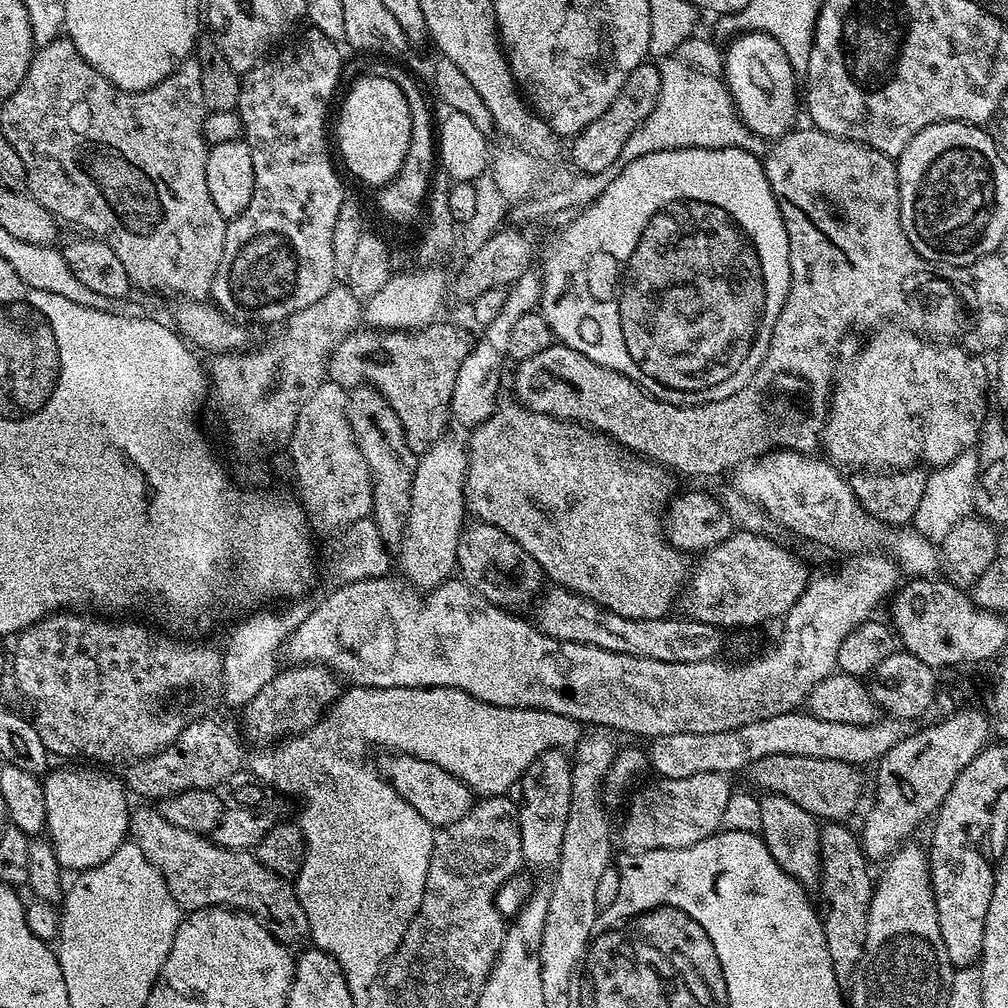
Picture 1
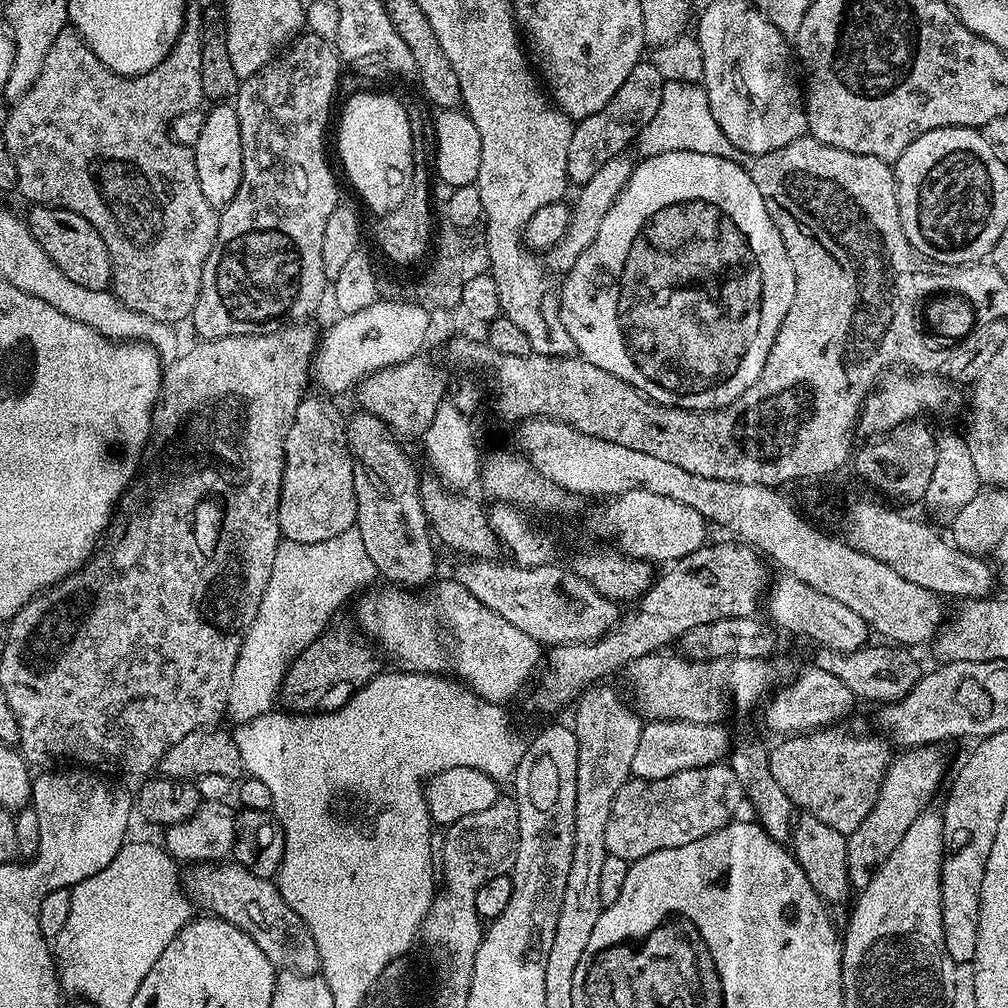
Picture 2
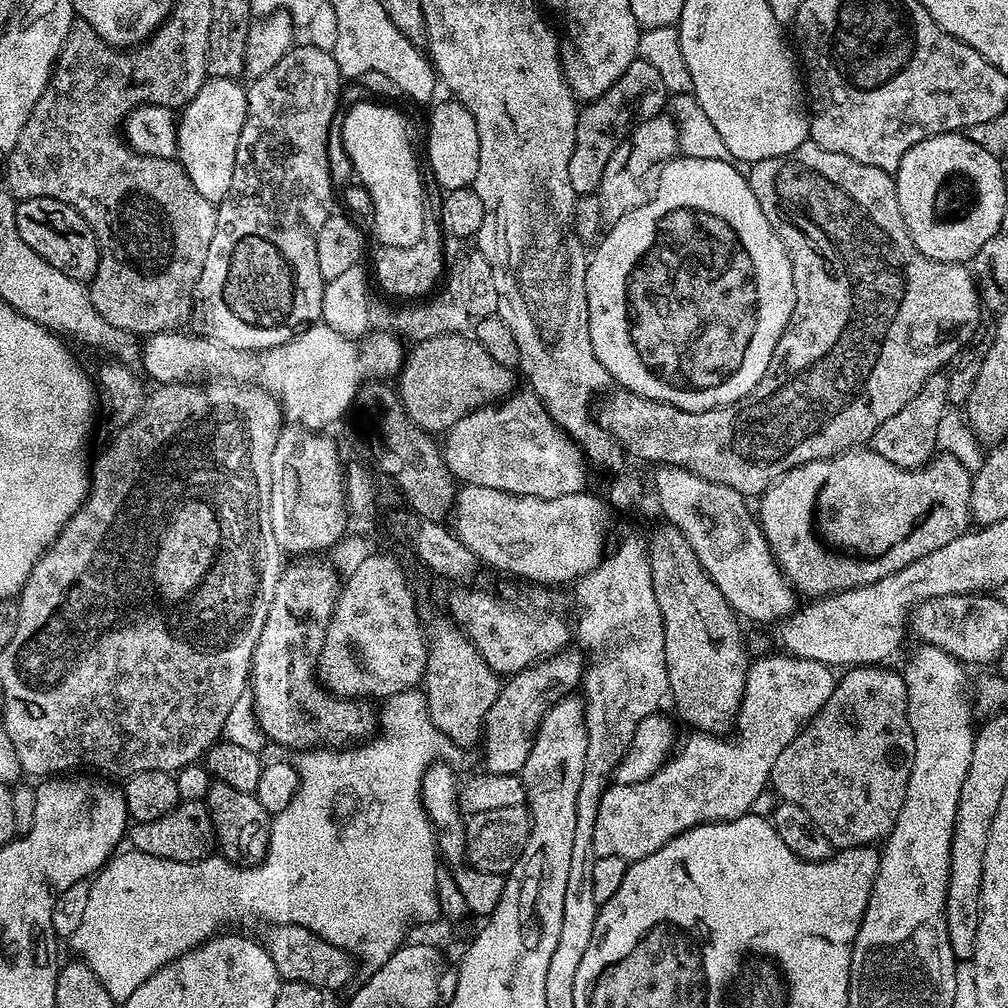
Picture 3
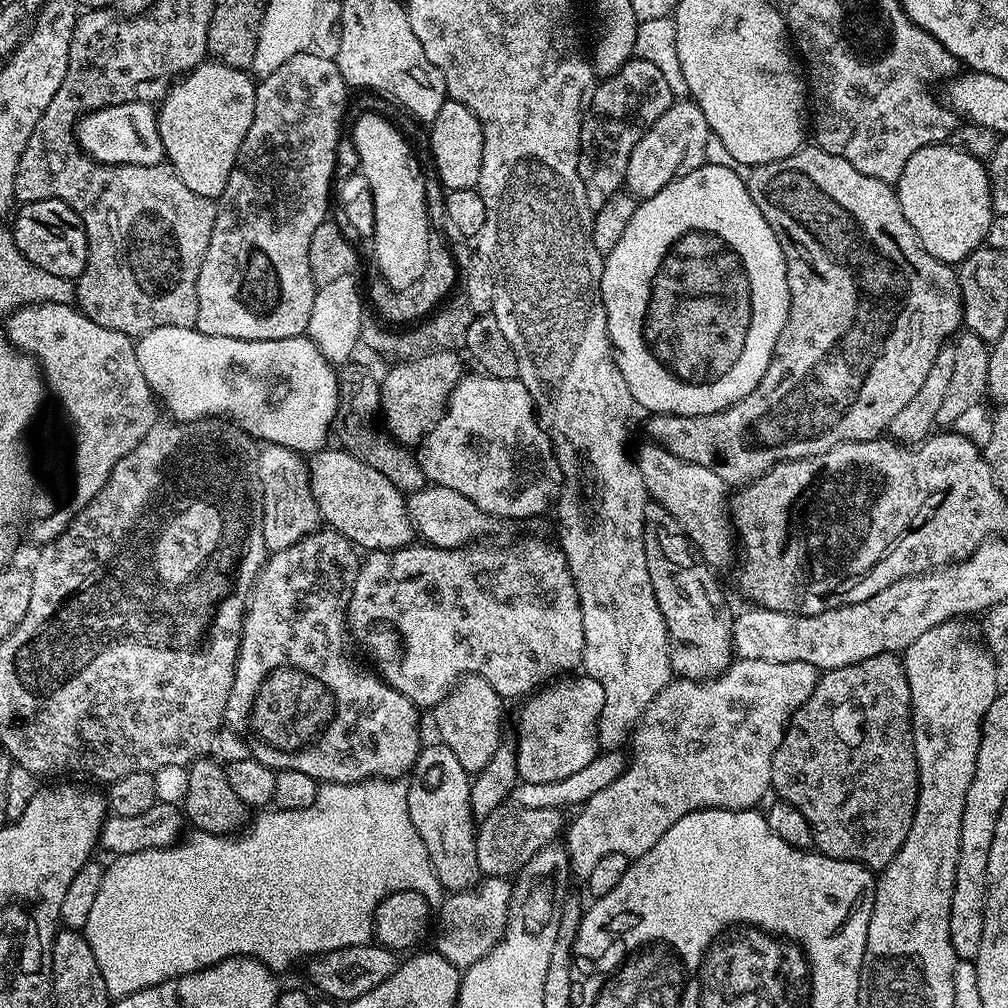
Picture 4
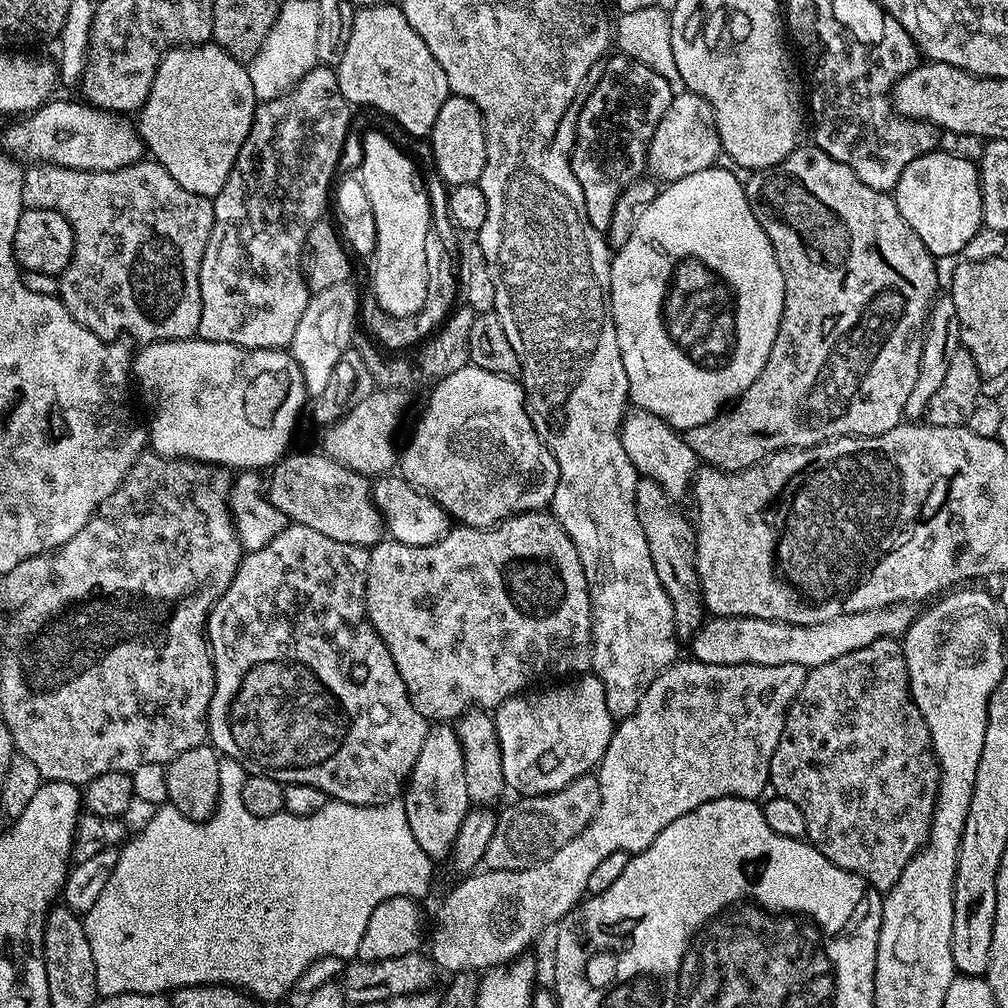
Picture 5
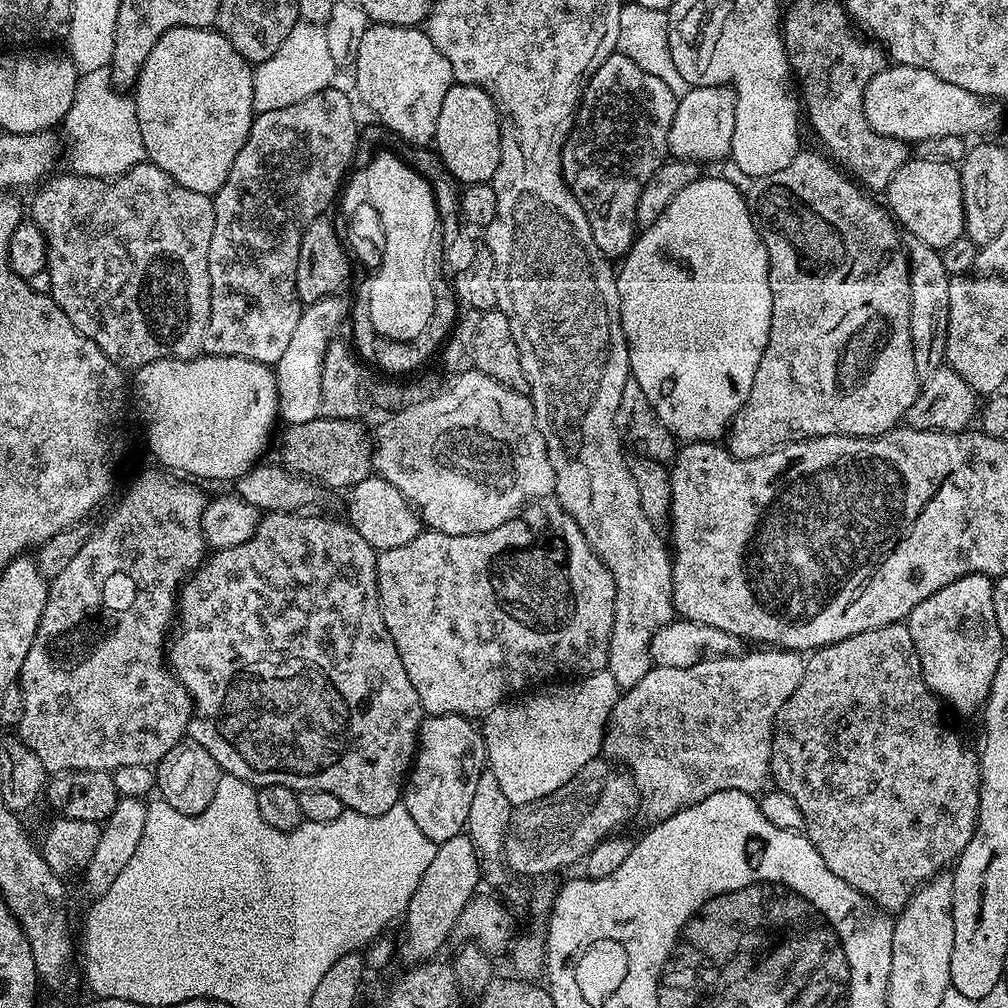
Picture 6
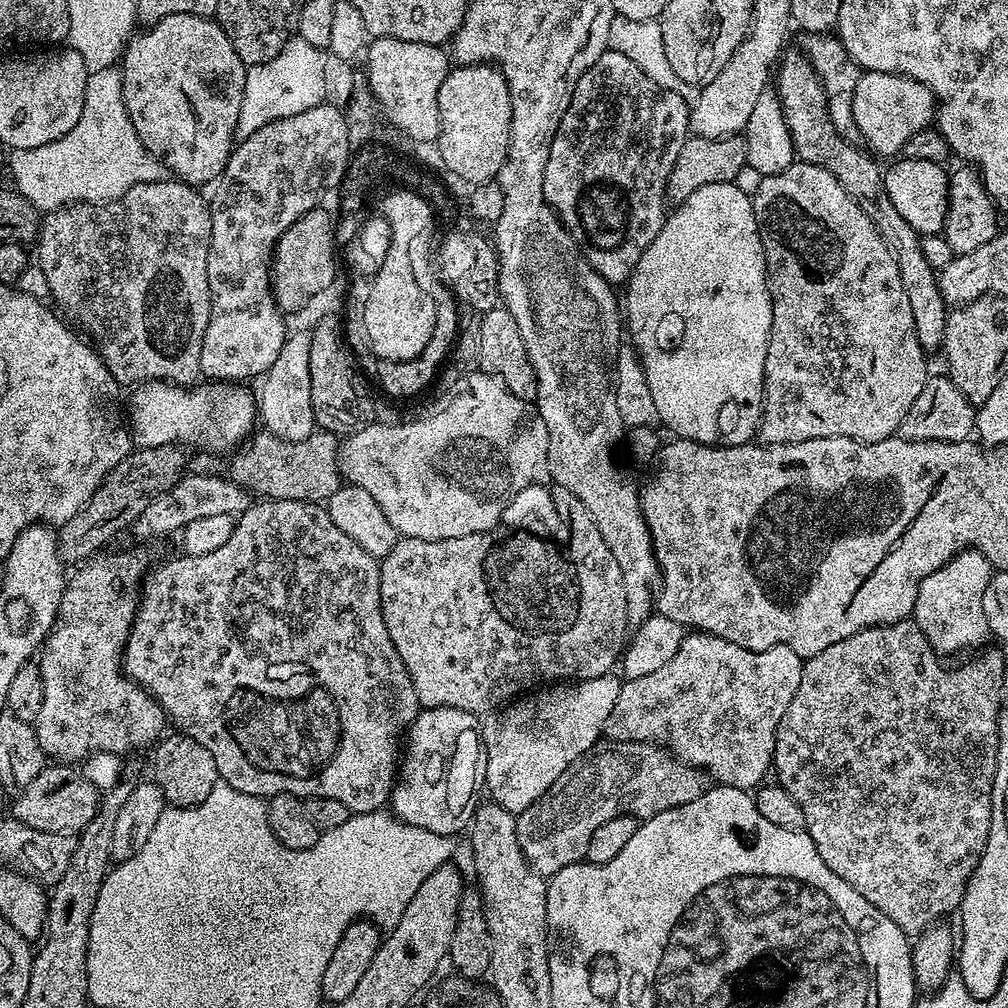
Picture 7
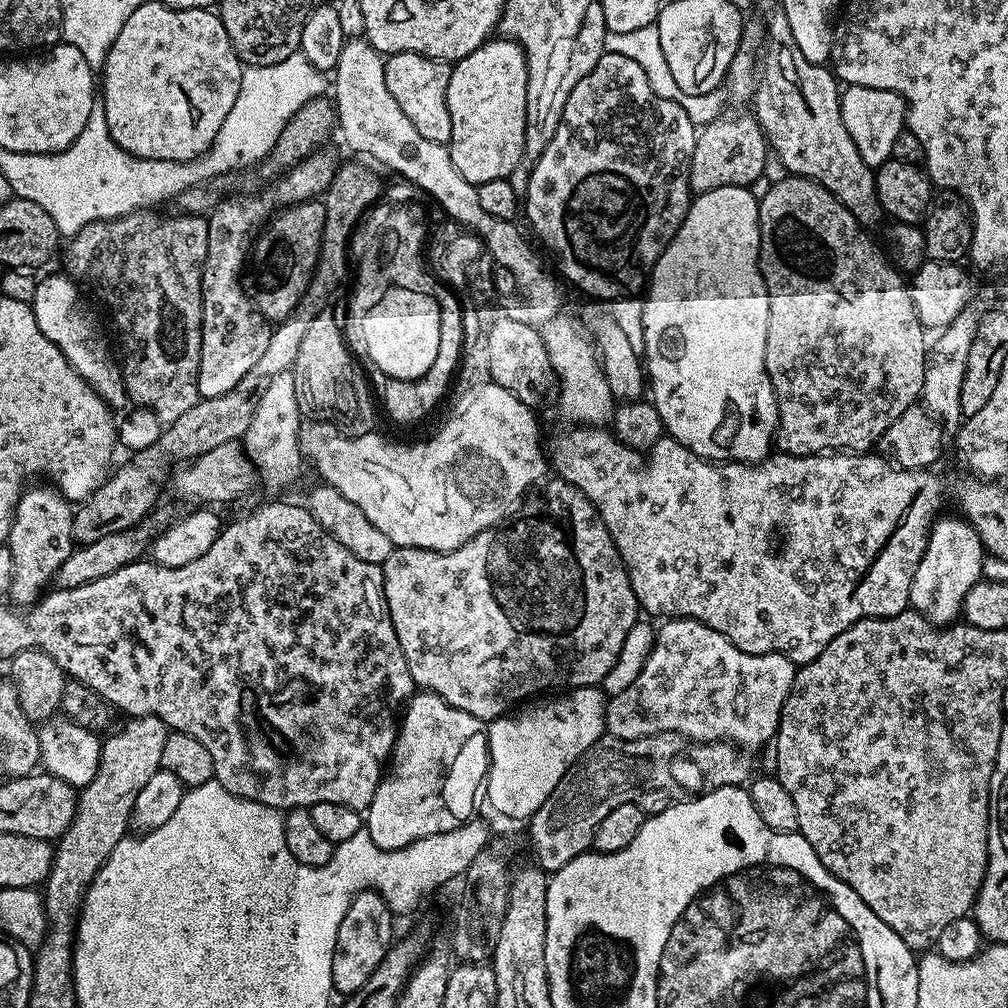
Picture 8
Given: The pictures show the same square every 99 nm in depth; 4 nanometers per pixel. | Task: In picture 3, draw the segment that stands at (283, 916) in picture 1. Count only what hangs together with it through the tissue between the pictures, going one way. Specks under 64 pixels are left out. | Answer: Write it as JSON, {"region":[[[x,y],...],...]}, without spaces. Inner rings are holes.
{"region":[[[277,924],[267,930],[268,937],[263,937],[262,943],[270,954],[281,981],[306,982],[321,990],[340,988],[351,982],[354,960],[344,949],[326,942],[315,932],[297,924]]]}

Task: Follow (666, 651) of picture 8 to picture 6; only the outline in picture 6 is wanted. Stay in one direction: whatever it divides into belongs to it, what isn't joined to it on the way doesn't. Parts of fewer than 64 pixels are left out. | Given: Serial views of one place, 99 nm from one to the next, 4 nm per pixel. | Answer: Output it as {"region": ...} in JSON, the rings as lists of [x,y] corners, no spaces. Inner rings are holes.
{"region":[[[791,650],[756,651],[760,652],[713,656],[685,668],[654,666],[642,682],[627,689],[616,701],[604,732],[602,752],[630,773],[640,795],[639,811],[644,812],[648,822],[670,818],[715,792],[738,790],[756,794],[765,787],[764,783],[769,783],[776,716],[786,698],[798,690],[806,660],[801,653]]]}

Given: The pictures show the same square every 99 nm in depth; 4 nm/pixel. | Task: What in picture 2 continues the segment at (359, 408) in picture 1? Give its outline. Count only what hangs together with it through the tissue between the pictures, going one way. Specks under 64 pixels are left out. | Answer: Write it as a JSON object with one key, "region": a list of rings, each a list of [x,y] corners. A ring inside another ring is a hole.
{"region":[[[363,410],[357,413],[346,420],[346,448],[354,461],[354,527],[362,534],[363,545],[377,573],[388,579],[385,581],[408,590],[423,589],[423,584],[427,585],[437,573],[436,552],[432,549],[434,536],[422,510],[421,473],[416,473],[411,458],[400,445],[403,443],[383,420]]]}

